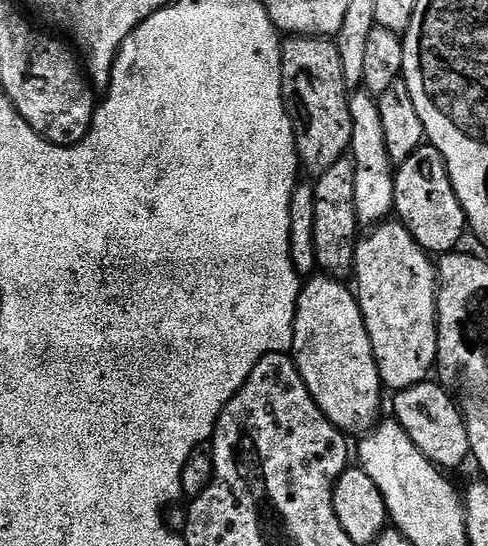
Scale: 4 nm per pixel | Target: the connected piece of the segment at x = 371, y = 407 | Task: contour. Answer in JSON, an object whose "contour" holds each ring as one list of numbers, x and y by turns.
{"contour":[[315,274,300,287,293,359,309,394,313,394,313,402,317,402,325,418,344,434,363,434,380,419,379,403,383,400,385,385,379,377,359,297,343,283,333,276]]}

